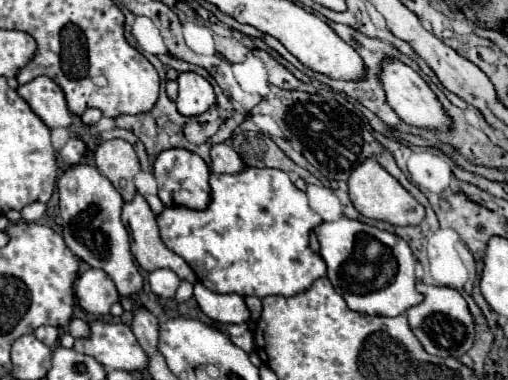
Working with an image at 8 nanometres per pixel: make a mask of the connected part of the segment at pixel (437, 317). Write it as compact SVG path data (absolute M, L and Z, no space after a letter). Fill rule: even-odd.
M423 282L417 284L417 292L421 292L425 296L425 300L419 306L409 308L407 318L409 318L409 326L411 326L413 334L423 344L423 348L435 356L459 358L459 356L467 354L467 350L473 346L475 330L473 330L473 318L469 314L465 298L455 288L427 286Z

